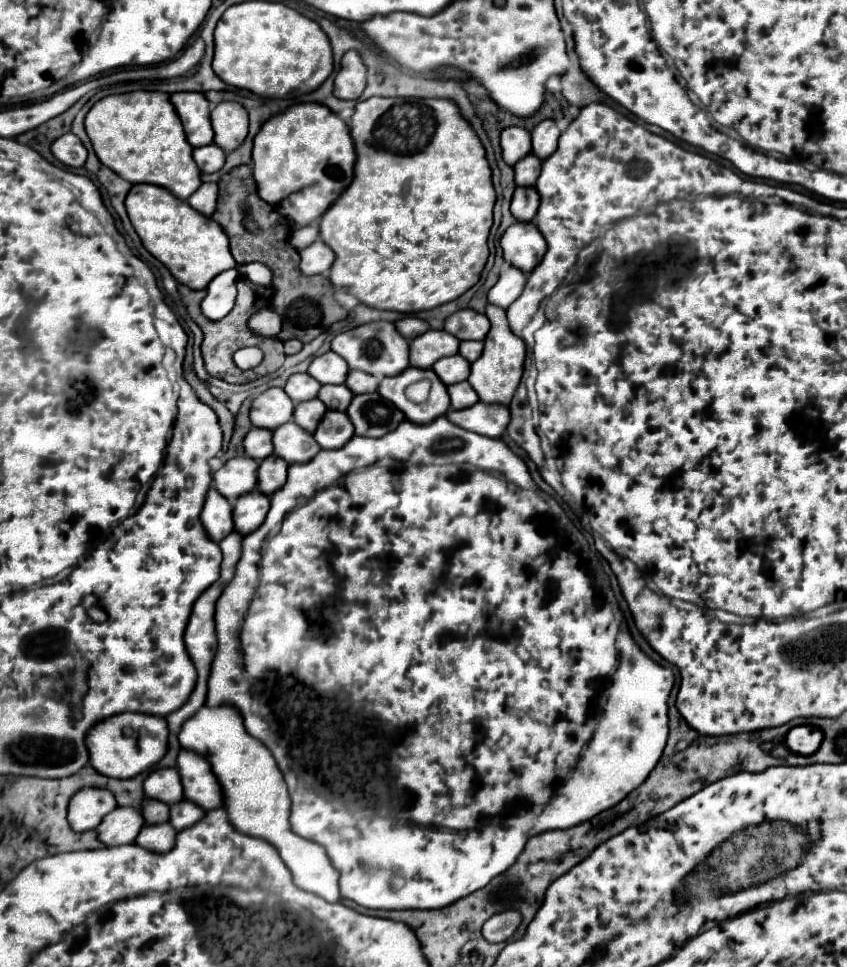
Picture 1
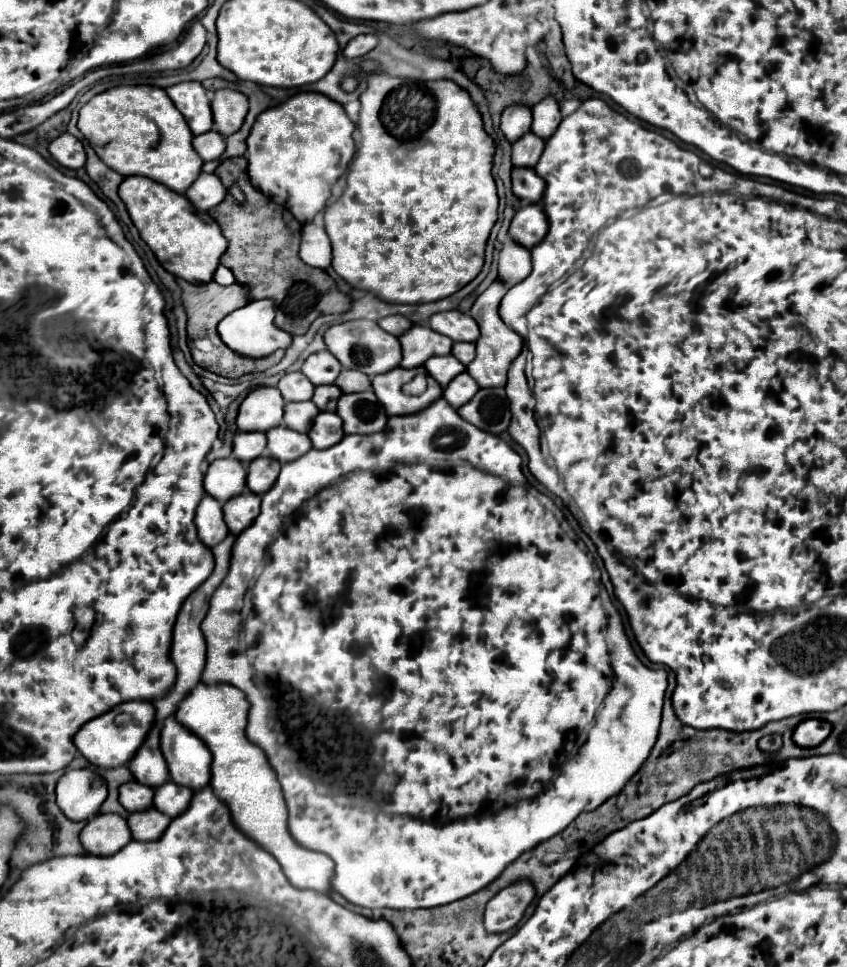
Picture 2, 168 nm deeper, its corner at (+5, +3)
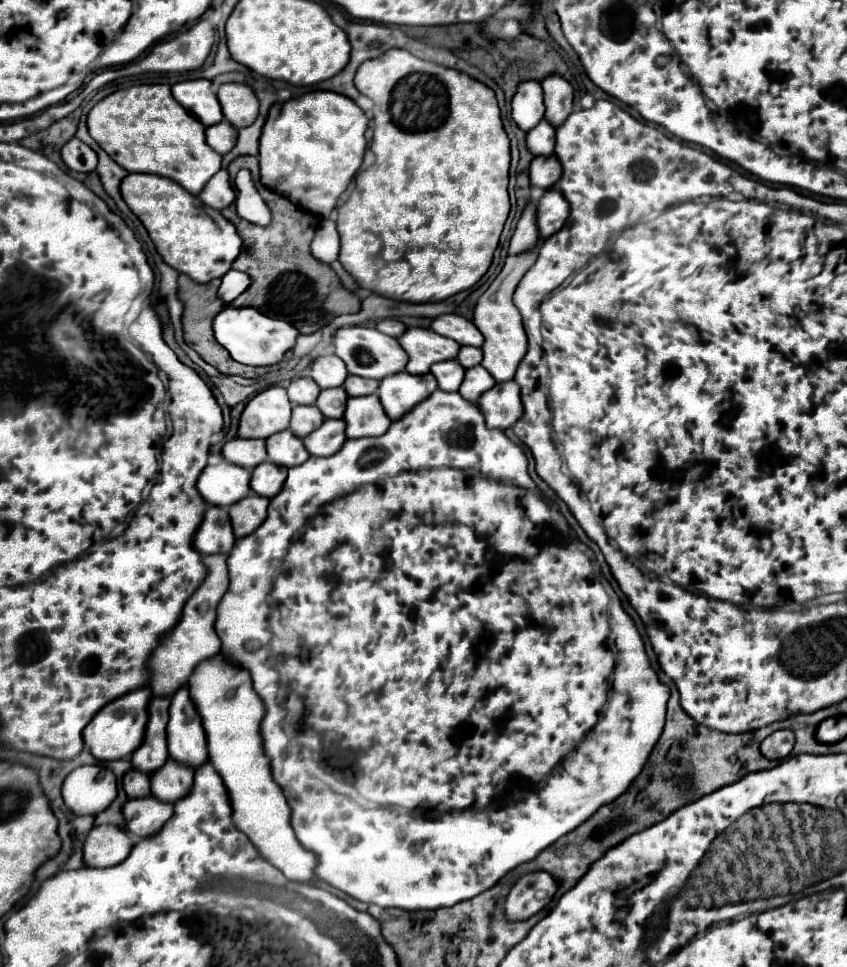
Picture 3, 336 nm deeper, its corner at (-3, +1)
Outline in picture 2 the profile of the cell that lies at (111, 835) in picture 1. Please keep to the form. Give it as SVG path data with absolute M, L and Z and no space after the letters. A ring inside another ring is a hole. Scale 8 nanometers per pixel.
M97 814L87 822L79 836L83 848L91 856L111 856L131 842L131 832L119 814Z

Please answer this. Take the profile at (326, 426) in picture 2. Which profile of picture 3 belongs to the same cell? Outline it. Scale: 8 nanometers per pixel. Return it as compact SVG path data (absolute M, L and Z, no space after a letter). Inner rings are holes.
M325 420L315 432L303 438L305 448L311 456L333 456L345 444L345 422L343 420Z

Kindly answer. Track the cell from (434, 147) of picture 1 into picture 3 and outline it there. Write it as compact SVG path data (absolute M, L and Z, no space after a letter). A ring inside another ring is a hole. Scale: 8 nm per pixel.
M391 48L379 58L365 60L355 74L355 86L361 94L365 94L373 100L375 160L377 162L373 162L373 166L369 166L363 174L357 176L355 190L351 192L349 200L339 208L339 218L337 218L337 232L341 236L339 262L357 280L357 284L361 288L367 288L367 290L381 294L385 298L393 296L391 300L399 300L399 302L401 300L413 302L413 304L439 302L453 294L459 294L461 290L475 286L491 266L493 252L499 244L499 236L503 232L503 224L509 214L509 194L507 194L509 160L511 160L509 158L509 138L507 138L501 118L499 118L499 106L495 100L495 92L459 70L449 70L449 68L419 60L413 54L409 54L407 50L399 50L399 48Z

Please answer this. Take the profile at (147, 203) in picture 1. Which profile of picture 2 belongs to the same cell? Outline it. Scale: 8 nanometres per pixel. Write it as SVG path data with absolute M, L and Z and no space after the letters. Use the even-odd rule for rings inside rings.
M145 176L123 178L119 196L125 202L137 230L141 232L141 238L149 244L167 272L191 284L213 280L219 260L227 250L227 238L223 236L219 224L209 218L209 214L199 212L183 194L177 194Z

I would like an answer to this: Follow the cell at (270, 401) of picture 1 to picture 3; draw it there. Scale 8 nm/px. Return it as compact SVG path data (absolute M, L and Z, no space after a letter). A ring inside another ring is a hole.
M271 386L249 400L241 414L241 438L269 438L279 430L287 430L291 420L291 402L283 386Z

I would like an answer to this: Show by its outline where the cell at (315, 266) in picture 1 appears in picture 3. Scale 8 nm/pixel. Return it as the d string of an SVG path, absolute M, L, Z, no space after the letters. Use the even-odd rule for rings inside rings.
M333 220L321 222L321 226L315 232L315 238L311 242L311 254L325 264L331 264L337 260L337 256L339 256L339 234L337 234Z

